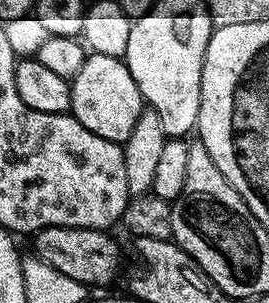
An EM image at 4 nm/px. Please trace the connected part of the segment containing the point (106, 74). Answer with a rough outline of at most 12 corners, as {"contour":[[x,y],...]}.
{"contour":[[89,52],[69,112],[122,146],[147,107],[124,59]]}

